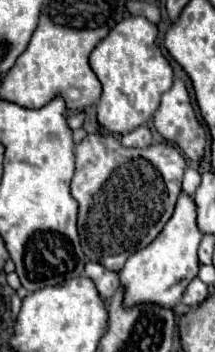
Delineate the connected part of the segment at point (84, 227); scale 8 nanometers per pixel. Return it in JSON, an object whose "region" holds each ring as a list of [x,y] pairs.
{"region":[[[92,133],[76,145],[76,173],[70,193],[78,201],[78,235],[82,251],[92,263],[120,271],[126,259],[152,243],[174,213],[186,169],[184,157],[168,143],[128,149],[114,135]]]}

